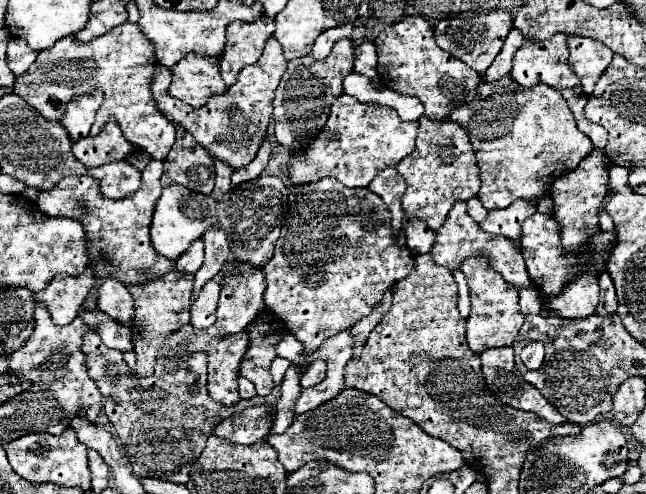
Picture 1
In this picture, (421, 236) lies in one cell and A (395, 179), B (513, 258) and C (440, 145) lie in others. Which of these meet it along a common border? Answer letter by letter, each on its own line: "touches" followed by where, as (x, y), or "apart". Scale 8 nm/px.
A: touches (402, 222)
B: touches (433, 242)
C: touches (420, 220)

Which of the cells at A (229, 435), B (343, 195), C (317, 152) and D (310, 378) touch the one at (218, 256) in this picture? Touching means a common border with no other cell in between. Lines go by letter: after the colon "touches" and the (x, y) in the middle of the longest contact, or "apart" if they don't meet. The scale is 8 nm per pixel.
A: apart
B: apart
C: apart
D: apart

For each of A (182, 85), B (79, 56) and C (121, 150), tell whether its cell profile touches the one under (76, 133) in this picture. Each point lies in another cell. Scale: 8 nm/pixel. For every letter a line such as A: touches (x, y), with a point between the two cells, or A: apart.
A: apart
B: touches (81, 94)
C: touches (79, 139)

